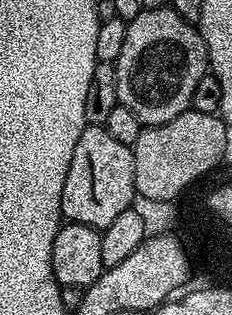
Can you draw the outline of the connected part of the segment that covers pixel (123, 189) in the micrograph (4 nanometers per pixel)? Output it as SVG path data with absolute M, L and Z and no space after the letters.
M103 125L85 126L78 144L74 144L74 160L70 160L66 184L62 184L61 215L70 222L103 228L129 209L136 197L132 147L114 140Z

